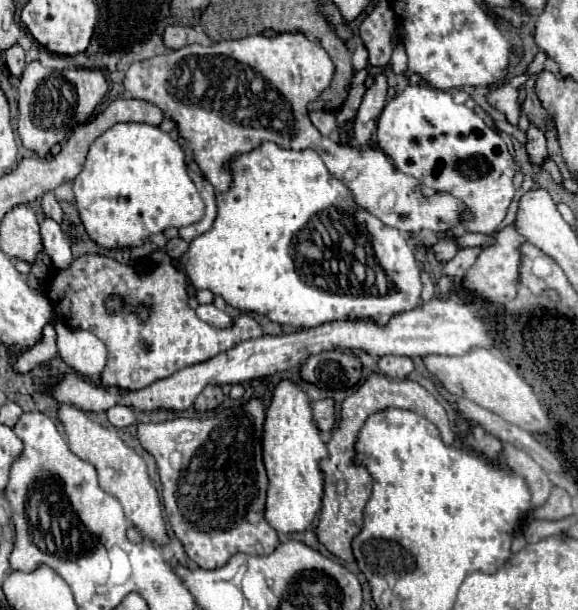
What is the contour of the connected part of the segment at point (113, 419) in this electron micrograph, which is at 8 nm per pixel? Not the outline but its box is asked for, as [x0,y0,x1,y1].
[106,405,136,427]

